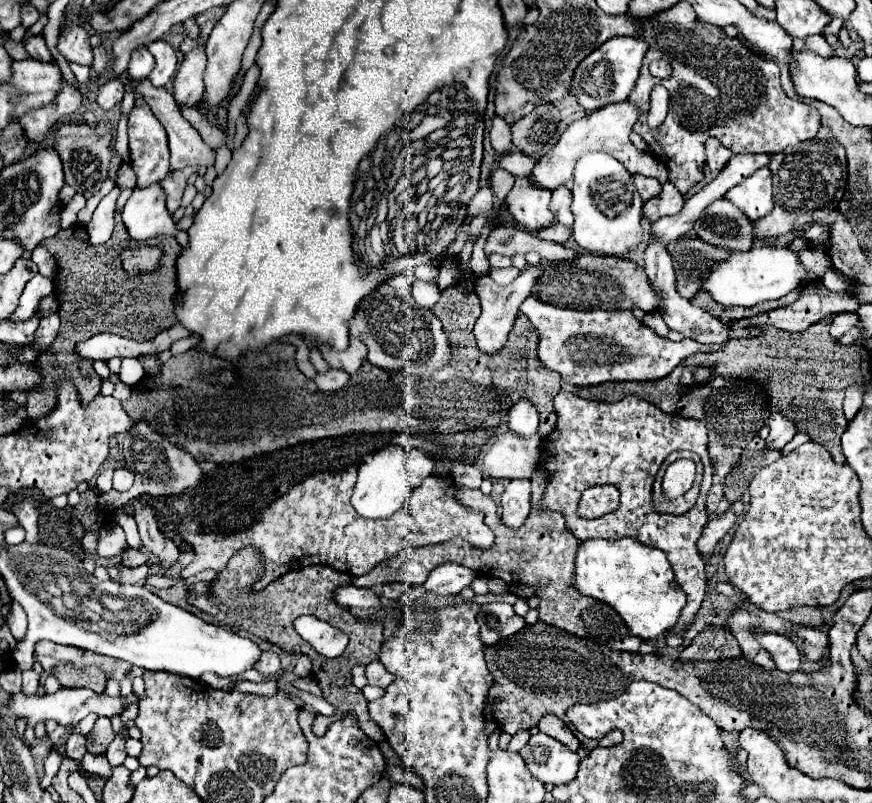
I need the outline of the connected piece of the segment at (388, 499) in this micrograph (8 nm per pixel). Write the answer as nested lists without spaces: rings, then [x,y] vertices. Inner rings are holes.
[[[388,445],[382,447],[380,451],[362,457],[362,463],[358,467],[358,481],[354,485],[354,495],[352,495],[352,505],[360,517],[388,519],[400,507],[406,505],[408,497],[410,497],[410,479],[408,471],[404,469],[404,447]]]

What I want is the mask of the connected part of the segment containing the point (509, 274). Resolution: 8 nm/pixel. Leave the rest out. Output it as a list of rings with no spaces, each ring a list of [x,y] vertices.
[[[490,267],[490,269],[488,269],[488,275],[490,275],[496,283],[500,283],[500,285],[512,283],[512,279],[514,279],[518,273],[520,273],[520,271],[518,271],[516,267],[508,267],[508,269],[496,269],[496,267]]]

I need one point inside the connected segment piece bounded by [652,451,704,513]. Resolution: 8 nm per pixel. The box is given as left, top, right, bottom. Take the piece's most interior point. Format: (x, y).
(681, 504)

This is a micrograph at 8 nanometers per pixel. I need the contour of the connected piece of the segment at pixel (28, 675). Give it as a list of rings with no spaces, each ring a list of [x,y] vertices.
[[[26,669],[26,671],[22,671],[22,677],[24,677],[22,693],[34,695],[38,691],[38,673],[34,673],[32,669]]]

